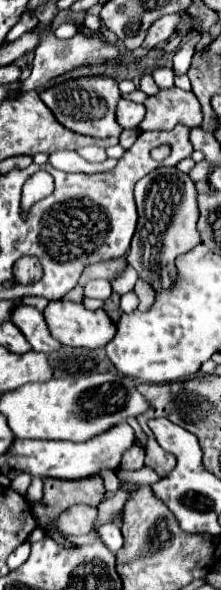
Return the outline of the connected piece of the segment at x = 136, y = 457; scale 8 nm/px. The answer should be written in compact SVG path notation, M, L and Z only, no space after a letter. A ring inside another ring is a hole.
M133 444L131 450L125 452L121 458L121 468L123 470L139 470L143 466L143 448L139 444Z

